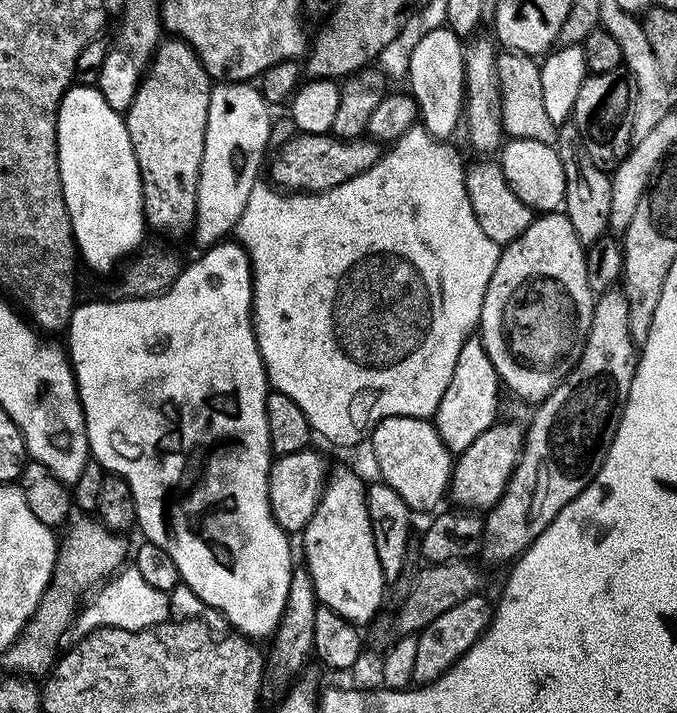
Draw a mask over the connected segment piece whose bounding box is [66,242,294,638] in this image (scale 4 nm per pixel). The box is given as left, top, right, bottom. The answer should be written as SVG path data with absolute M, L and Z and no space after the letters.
M221 242L203 253L201 260L185 267L166 292L159 296L137 296L120 300L96 300L93 304L77 303L68 320L66 351L76 376L76 392L84 411L84 433L88 435L91 459L98 461L105 473L121 476L129 484L136 507L136 524L144 531L143 539L162 546L178 566L180 583L185 584L202 600L205 609L221 612L229 625L245 638L271 637L286 606L294 561L288 545L289 533L283 532L272 516L268 497L268 475L274 453L270 446L270 430L266 426L266 398L270 391L268 376L258 350L256 329L252 327L252 263L239 242Z

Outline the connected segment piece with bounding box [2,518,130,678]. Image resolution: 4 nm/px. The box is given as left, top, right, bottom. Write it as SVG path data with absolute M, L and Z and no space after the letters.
M84 518L81 524L74 524L67 529L68 537L65 540L63 537L59 545L56 571L52 574L52 582L44 592L36 613L28 621L19 638L2 653L5 666L12 671L9 673L27 674L32 678L40 675L43 677L57 659L56 647L59 646L64 631L73 623L78 610L76 598L80 592L86 588L93 589L105 578L111 577L121 569L127 556L129 559L130 548L128 552L128 544L123 540L123 535L109 530L104 524L92 518Z

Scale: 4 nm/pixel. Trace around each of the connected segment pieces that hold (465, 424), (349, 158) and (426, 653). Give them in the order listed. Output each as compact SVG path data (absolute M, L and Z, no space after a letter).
M469 338L462 350L458 350L458 362L454 366L450 386L446 386L446 394L442 394L442 402L438 402L434 417L436 430L451 453L464 452L478 434L486 434L488 427L497 423L500 392L500 375L494 370L494 362L490 362L484 343L479 338Z
M292 134L292 137L281 146L276 152L276 157L271 157L273 185L279 186L284 190L295 190L302 193L325 192L334 186L342 186L342 182L350 182L350 178L360 175L361 172L370 170L380 163L382 148L379 143L371 138L361 138L359 140L338 140L331 134L319 136L318 134Z
M477 594L466 598L466 602L458 602L458 606L446 610L446 614L439 618L434 618L430 626L420 629L417 635L418 656L415 659L413 681L420 686L433 684L439 676L446 674L446 670L455 666L488 629L493 611L493 601L488 601L484 594Z

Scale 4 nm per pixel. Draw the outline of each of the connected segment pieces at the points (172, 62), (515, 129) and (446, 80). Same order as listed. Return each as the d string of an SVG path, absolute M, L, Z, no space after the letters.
M168 38L161 43L152 55L152 62L141 80L138 90L134 94L134 102L130 102L128 111L124 116L125 126L130 134L130 146L134 146L134 158L138 162L140 171L140 181L142 182L142 198L144 199L144 219L147 227L156 232L161 232L164 236L184 236L193 231L196 222L196 199L198 198L198 178L200 177L200 167L202 166L202 150L206 142L206 118L210 110L210 94L214 87L214 81L208 75L208 71L202 66L202 62L197 58L196 51L191 46L179 38Z
M504 50L496 58L496 77L500 87L500 117L505 137L517 140L530 138L534 142L555 145L558 140L558 126L550 122L542 99L542 74L540 64L524 52Z
M443 26L426 34L417 44L410 56L409 70L406 77L410 82L410 94L417 105L418 116L421 125L424 124L431 137L439 140L449 139L448 137L461 123L464 105L464 44L461 37L452 32L452 29Z

